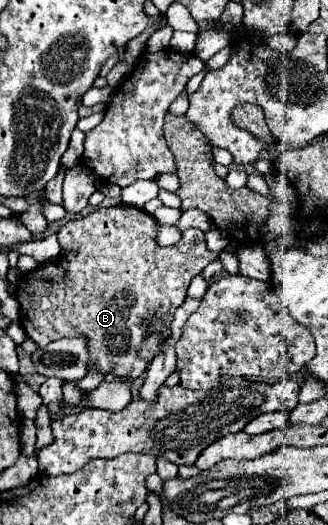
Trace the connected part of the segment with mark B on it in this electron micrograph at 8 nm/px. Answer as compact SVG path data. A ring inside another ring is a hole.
M120 204L120 206L110 206L110 208L98 208L98 210L94 210L90 216L86 216L84 220L72 220L72 222L64 224L62 230L58 232L58 240L60 240L60 246L62 246L62 248L68 248L68 250L70 250L70 254L68 254L68 256L60 256L56 262L42 264L38 270L26 274L26 276L22 278L20 288L18 288L18 298L16 298L16 300L20 302L20 324L22 324L22 328L26 330L26 334L28 334L40 348L44 348L44 346L46 346L48 342L52 342L52 340L84 336L84 338L90 340L90 342L86 342L86 344L88 344L88 352L90 352L88 370L98 370L98 372L102 372L104 376L112 374L114 378L124 378L124 380L134 380L134 378L138 378L138 376L148 368L148 364L154 360L154 356L162 350L162 342L170 338L170 334L172 334L172 332L170 332L170 324L172 324L172 318L174 318L174 310L184 302L190 280L192 280L196 274L200 274L200 272L208 266L208 262L212 262L212 260L216 260L216 258L220 256L220 252L210 252L210 250L206 248L204 234L202 234L200 230L196 230L196 228L186 230L186 232L182 234L180 242L174 244L174 246L168 246L168 248L160 248L160 246L156 244L154 236L156 236L156 220L154 220L150 214L146 214L144 210L134 208L134 206L124 206L124 204Z

